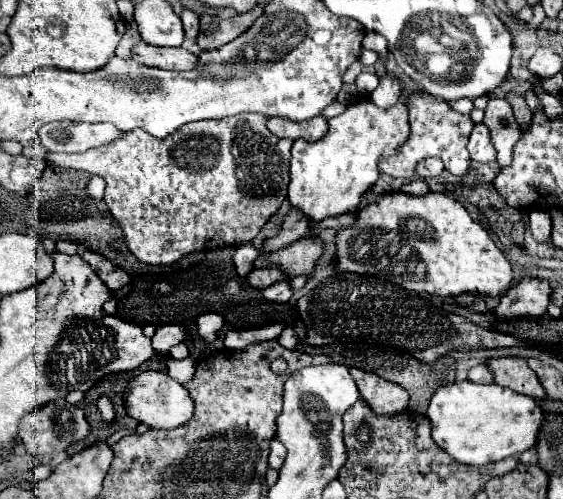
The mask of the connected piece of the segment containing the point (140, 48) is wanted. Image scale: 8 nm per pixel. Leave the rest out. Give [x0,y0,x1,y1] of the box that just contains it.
[132,41,196,71]

